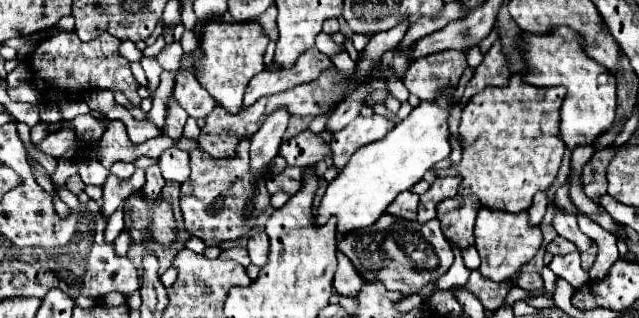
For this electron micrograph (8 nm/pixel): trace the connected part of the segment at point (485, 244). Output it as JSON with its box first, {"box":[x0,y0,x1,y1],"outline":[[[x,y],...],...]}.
{"box":[475,208,543,282],"outline":[[[481,208],[475,222],[475,248],[481,256],[479,272],[481,276],[493,282],[511,280],[525,262],[529,262],[543,242],[541,228],[529,226],[527,212],[509,214],[509,212],[495,212],[489,208]]]}

